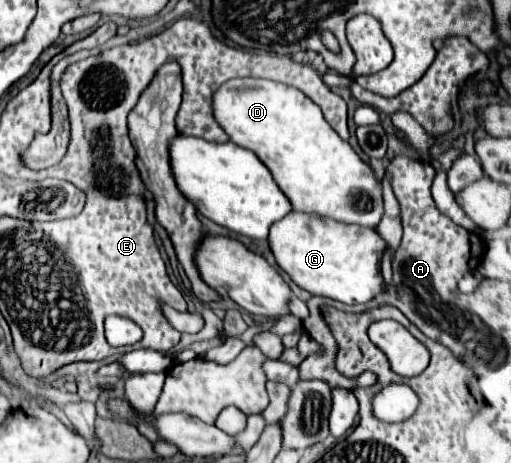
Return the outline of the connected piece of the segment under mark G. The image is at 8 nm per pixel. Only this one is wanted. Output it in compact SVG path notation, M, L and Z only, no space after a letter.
M292 210L270 228L268 240L276 264L292 282L314 296L326 296L344 304L364 304L384 288L380 262L386 242L372 228Z

